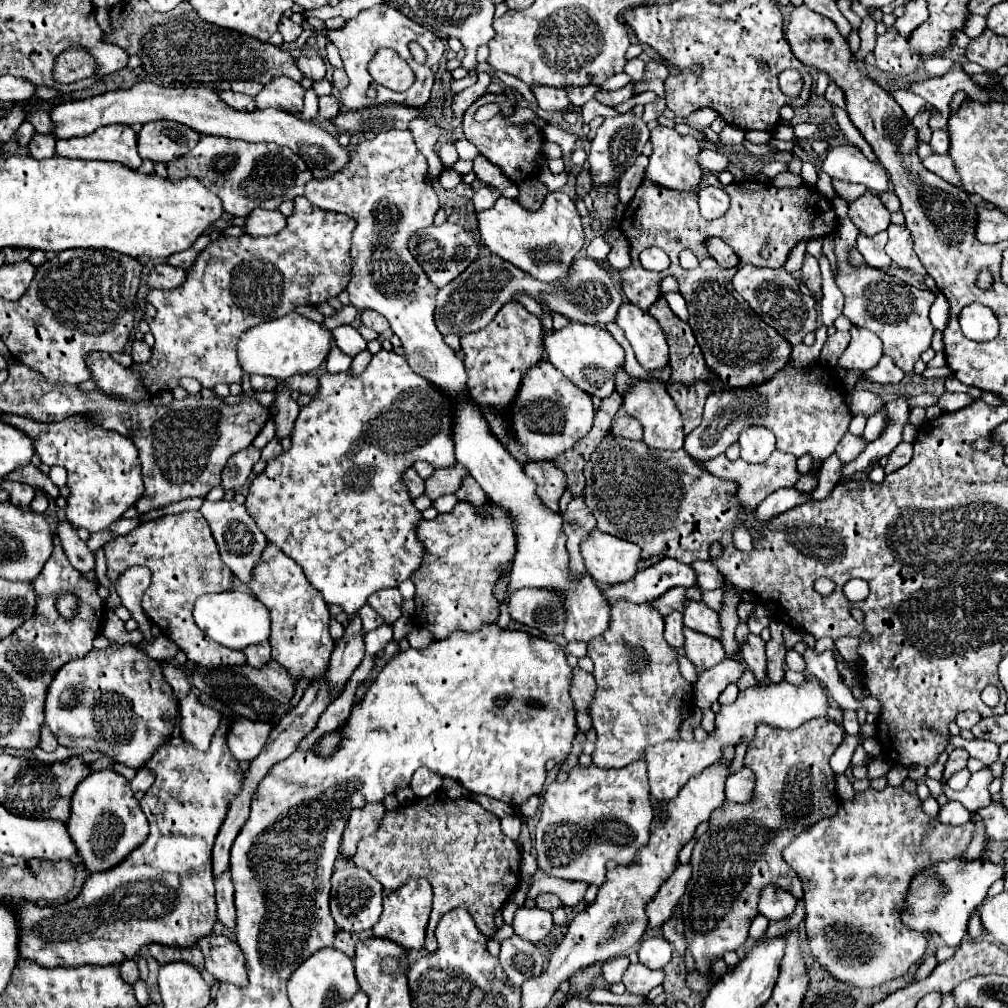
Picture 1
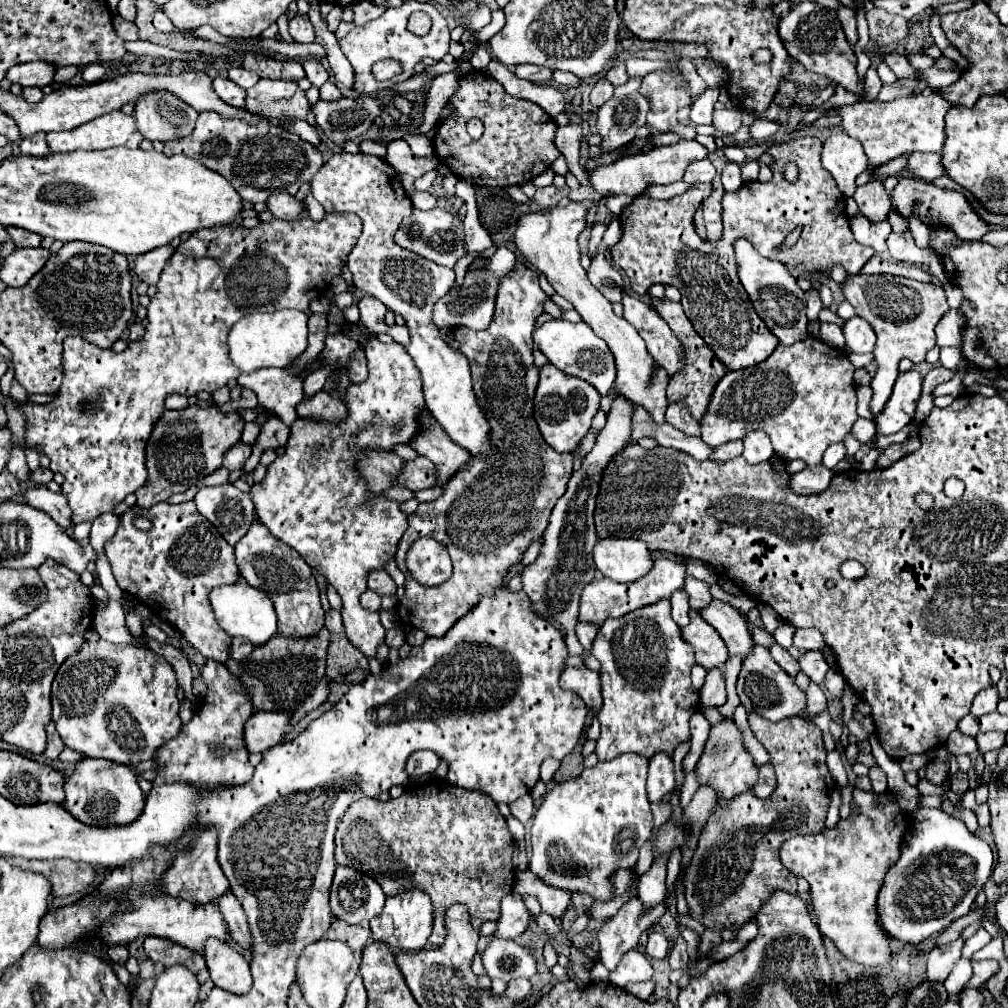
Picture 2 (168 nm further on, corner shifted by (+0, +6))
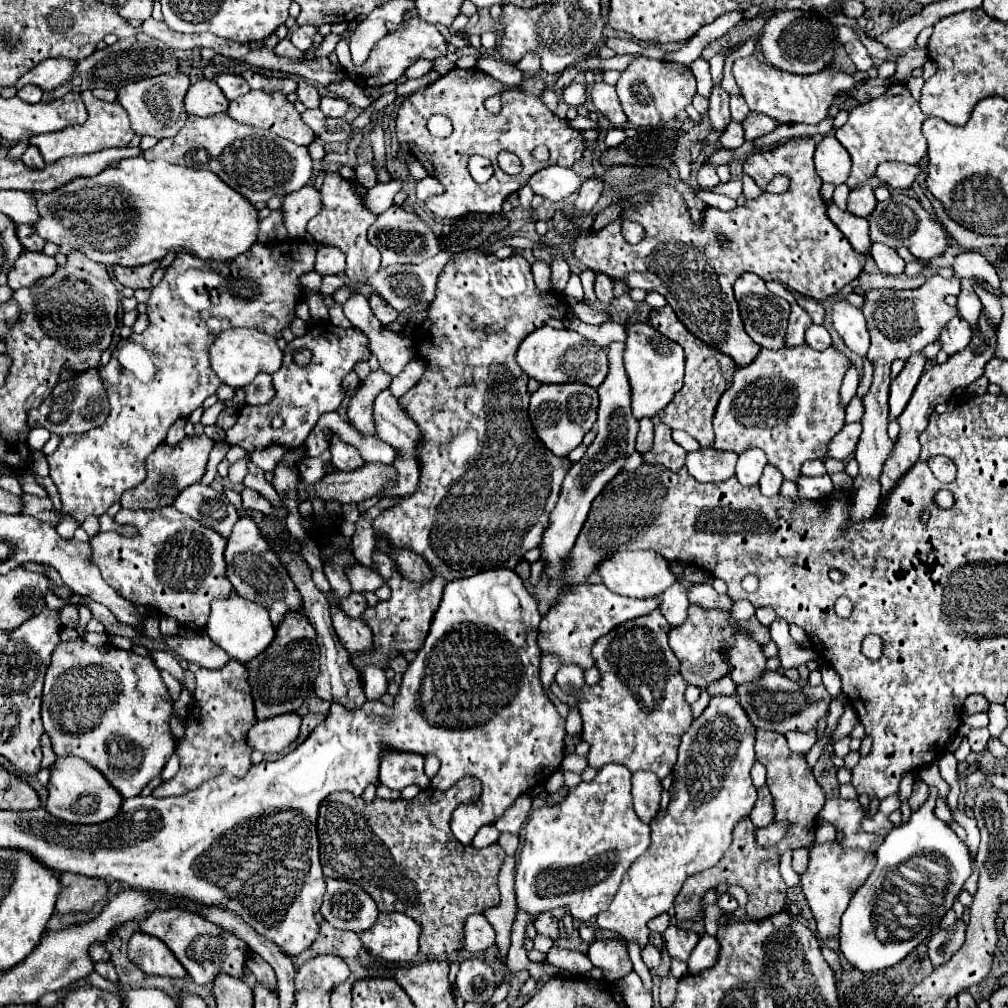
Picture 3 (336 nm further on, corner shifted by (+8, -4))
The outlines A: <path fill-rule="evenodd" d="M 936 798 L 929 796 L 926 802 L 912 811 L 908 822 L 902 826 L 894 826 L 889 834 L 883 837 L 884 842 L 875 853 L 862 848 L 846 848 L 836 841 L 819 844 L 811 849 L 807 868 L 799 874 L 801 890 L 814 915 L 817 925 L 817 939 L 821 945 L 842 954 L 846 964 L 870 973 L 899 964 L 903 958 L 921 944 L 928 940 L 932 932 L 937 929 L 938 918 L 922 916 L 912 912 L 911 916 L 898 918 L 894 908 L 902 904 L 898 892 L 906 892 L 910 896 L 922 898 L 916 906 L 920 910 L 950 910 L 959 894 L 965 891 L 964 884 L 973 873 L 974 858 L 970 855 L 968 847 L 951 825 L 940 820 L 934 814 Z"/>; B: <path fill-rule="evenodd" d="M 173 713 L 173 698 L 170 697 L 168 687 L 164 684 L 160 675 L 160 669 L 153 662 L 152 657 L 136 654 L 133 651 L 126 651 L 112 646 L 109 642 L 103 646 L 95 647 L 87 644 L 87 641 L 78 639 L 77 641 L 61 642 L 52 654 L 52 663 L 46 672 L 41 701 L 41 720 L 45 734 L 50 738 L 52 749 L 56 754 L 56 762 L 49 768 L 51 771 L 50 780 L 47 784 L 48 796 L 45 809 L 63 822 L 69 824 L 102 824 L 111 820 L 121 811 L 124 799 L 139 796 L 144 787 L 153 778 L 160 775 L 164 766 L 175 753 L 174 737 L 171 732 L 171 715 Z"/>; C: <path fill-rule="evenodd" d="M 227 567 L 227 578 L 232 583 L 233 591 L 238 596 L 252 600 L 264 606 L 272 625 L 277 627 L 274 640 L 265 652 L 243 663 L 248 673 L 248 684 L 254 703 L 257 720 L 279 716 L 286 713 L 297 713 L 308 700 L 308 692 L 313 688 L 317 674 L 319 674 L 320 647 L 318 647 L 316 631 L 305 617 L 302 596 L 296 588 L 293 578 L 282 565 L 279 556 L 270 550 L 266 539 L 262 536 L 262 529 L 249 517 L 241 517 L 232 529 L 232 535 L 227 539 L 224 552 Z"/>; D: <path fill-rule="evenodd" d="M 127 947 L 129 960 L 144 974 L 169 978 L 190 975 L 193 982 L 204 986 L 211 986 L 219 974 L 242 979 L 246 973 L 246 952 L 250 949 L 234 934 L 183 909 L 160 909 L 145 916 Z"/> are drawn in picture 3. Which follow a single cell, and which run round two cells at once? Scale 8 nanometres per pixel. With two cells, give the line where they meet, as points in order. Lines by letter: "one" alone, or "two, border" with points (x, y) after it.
A: two, border (875, 852), (876, 862), (873, 869), (841, 915), (839, 927), (839, 950), (841, 953)
B: two, border (57, 758), (76, 755), (86, 759), (125, 798)
C: two, border (303, 613), (290, 612), (277, 627)
D: two, border (138, 931), (157, 937), (188, 974)

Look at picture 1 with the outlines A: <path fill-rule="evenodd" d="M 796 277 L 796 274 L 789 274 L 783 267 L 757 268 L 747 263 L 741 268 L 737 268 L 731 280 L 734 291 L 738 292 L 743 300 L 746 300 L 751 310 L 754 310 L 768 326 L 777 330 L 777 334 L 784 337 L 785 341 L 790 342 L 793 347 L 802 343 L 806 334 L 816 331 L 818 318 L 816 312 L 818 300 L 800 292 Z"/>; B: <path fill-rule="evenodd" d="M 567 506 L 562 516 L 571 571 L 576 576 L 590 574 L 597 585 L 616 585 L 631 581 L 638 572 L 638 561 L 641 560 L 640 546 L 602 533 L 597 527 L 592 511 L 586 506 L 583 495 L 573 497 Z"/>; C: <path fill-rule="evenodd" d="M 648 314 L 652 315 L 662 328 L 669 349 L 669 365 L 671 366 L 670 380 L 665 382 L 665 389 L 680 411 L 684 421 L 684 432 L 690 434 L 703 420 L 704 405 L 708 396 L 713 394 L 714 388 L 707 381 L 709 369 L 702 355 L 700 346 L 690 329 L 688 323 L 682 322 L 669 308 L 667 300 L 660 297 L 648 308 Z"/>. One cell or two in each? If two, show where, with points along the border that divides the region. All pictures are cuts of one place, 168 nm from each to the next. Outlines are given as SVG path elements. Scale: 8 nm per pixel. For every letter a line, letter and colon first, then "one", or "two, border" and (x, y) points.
A: one
B: two, border (596, 527), (579, 544), (579, 551), (587, 572)
C: two, border (671, 378), (673, 381), (685, 384), (699, 379), (706, 381)

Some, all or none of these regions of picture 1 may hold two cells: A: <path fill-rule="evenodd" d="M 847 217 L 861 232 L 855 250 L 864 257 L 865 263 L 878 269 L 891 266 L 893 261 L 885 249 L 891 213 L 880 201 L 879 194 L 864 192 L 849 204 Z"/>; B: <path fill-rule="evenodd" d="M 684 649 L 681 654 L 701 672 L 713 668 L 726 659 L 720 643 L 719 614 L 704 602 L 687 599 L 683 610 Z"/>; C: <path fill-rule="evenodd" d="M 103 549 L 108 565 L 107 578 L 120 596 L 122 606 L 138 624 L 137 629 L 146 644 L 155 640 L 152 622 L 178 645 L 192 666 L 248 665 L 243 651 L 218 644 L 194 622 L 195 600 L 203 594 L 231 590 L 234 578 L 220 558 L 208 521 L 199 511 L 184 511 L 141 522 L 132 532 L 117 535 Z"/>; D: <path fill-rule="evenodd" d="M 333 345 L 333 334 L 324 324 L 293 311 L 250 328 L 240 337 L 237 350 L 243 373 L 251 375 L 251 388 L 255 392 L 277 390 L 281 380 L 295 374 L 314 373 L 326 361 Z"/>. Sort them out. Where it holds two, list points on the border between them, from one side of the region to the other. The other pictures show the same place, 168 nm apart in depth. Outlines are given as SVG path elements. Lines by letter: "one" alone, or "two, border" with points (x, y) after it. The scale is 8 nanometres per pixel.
A: two, border (886, 231), (882, 230), (871, 236), (863, 235), (861, 232)
B: two, border (684, 627), (689, 627), (718, 638)
C: two, border (109, 580), (131, 565), (143, 565), (150, 573), (150, 582), (140, 604), (151, 621)
D: two, border (251, 375), (271, 376), (278, 383)

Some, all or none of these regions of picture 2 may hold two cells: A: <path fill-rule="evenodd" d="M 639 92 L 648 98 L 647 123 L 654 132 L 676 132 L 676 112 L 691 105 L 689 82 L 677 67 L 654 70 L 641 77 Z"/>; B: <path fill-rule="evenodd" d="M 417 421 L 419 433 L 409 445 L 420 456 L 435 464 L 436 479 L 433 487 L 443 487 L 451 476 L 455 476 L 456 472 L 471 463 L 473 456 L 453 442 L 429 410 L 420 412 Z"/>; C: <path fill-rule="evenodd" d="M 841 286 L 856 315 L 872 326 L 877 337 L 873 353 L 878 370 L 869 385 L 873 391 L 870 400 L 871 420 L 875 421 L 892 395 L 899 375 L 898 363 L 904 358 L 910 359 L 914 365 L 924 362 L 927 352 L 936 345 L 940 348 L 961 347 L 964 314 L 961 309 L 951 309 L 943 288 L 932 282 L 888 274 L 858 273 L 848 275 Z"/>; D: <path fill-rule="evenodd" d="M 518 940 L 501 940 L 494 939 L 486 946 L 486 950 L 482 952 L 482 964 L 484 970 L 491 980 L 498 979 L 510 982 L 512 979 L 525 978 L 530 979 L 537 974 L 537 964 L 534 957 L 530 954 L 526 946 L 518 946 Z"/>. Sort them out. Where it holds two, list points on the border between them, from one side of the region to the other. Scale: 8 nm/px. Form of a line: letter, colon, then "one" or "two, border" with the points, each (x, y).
A: one
B: one
C: two, border (950, 308), (934, 327), (937, 344)
D: one

